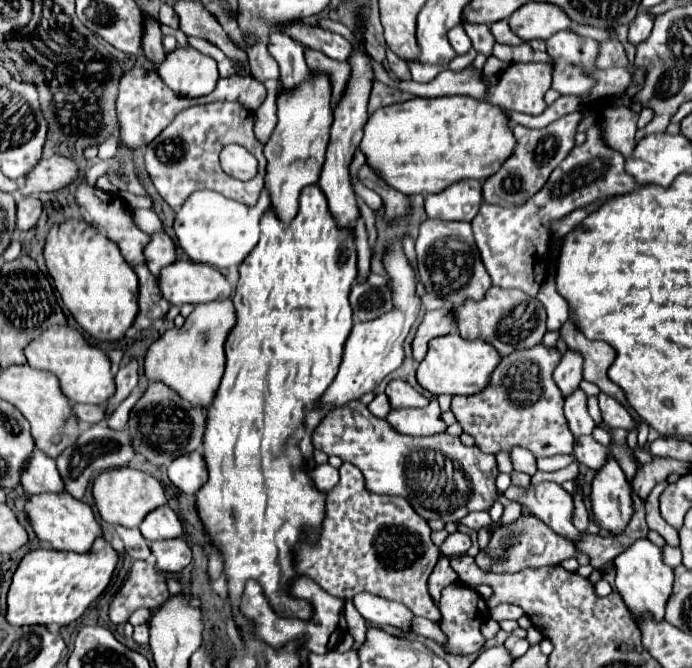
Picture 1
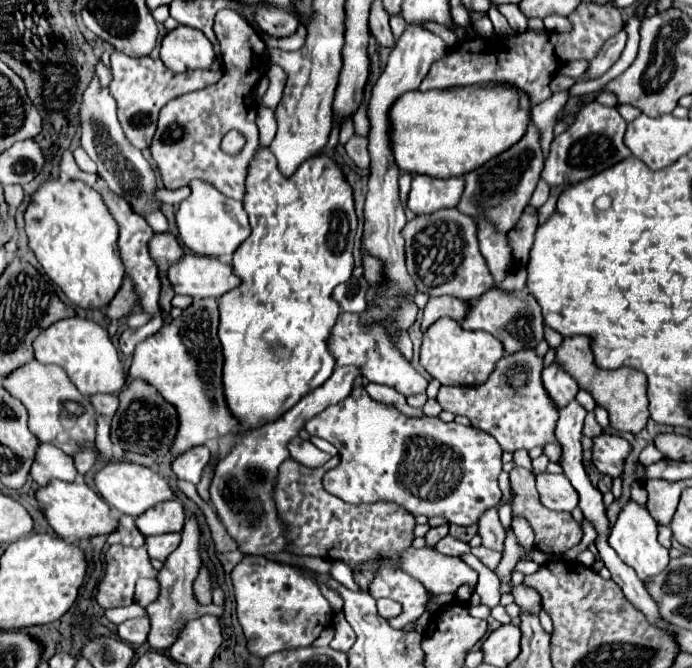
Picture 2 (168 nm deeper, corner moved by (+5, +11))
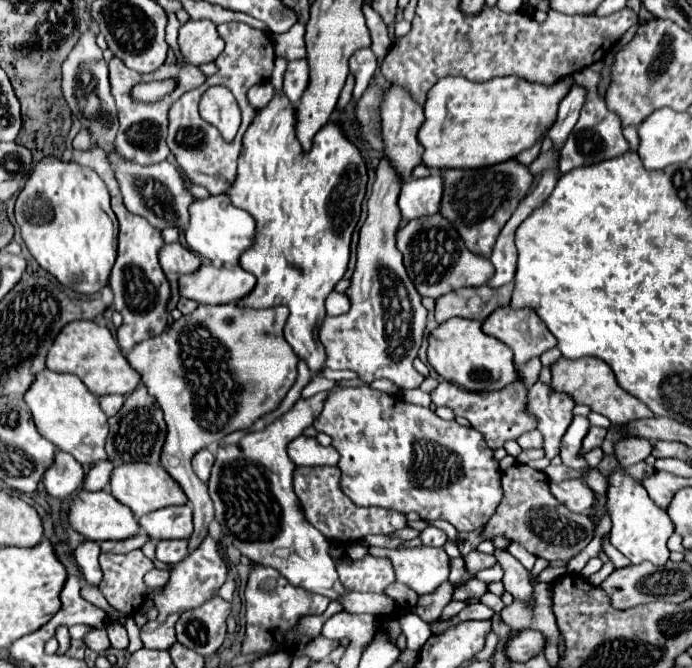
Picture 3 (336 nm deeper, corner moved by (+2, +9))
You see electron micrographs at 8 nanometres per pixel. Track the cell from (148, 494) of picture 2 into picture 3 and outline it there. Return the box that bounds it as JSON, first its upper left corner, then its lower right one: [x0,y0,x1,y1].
[111,464,187,518]

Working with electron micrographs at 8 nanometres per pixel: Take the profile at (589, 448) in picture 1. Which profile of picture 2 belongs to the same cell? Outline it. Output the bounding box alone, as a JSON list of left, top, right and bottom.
[592,434,632,476]

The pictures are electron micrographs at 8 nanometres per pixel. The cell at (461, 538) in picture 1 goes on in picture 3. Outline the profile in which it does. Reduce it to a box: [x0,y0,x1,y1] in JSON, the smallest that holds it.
[419,526,447,546]

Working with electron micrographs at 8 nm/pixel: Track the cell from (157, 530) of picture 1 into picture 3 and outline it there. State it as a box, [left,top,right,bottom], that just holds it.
[139,506,193,540]

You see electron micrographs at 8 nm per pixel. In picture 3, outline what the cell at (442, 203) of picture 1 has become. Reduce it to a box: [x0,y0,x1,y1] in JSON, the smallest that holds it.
[399,172,443,220]

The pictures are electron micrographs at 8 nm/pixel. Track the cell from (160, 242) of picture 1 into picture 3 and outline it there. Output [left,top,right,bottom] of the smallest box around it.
[159,242,201,310]

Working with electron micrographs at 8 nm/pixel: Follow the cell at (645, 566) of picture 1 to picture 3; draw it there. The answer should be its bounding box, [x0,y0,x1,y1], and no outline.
[607,468,673,566]

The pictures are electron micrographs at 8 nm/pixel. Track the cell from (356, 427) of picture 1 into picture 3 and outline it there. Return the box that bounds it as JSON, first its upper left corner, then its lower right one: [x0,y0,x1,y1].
[313,384,503,532]

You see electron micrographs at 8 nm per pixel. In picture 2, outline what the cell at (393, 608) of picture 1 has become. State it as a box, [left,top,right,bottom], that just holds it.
[330,562,358,590]

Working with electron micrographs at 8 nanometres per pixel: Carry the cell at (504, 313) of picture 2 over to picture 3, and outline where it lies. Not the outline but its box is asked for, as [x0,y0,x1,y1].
[483,306,555,364]

